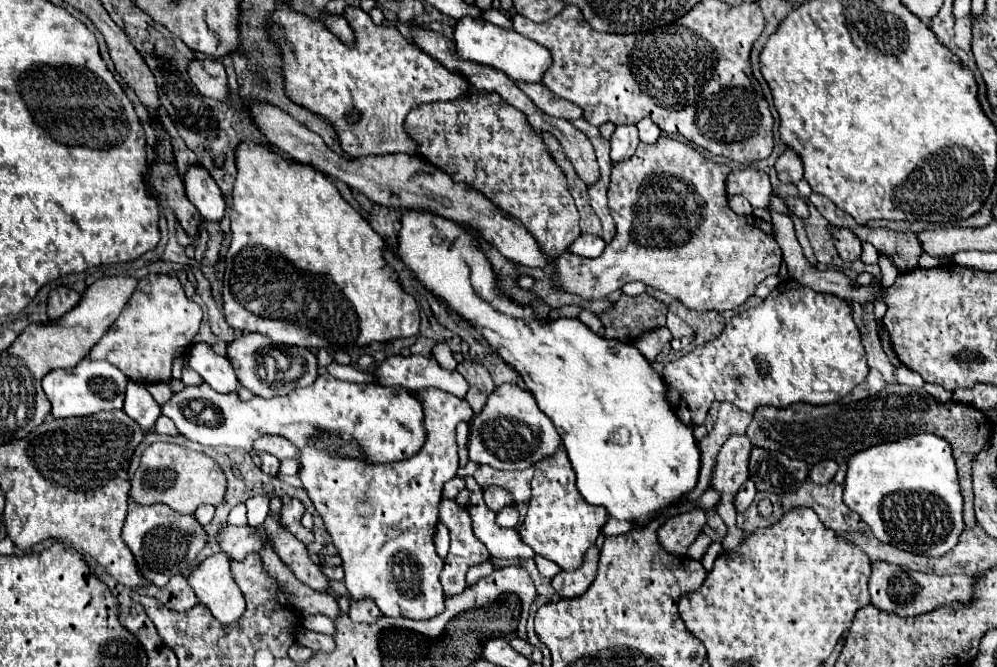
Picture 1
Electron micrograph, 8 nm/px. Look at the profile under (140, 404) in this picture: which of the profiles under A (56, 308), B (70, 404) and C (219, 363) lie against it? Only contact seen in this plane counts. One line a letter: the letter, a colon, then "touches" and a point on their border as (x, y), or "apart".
A: apart
B: touches (124, 394)
C: apart

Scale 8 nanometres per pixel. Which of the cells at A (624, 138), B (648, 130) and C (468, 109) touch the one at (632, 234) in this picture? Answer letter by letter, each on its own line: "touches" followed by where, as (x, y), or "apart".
A: touches (629, 157)
B: touches (652, 143)
C: touches (559, 255)

